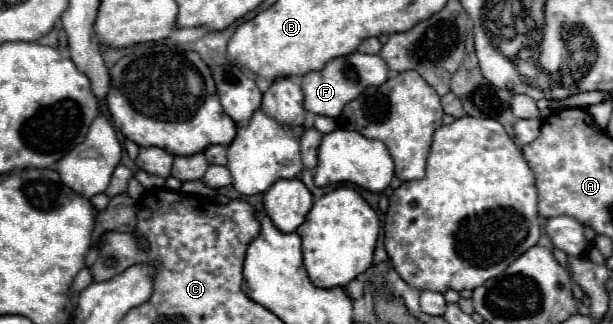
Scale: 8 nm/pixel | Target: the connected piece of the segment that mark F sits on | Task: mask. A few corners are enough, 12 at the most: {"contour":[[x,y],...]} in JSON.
{"contour":[[351,53],[303,75],[305,109],[339,117],[389,77],[379,55]]}

